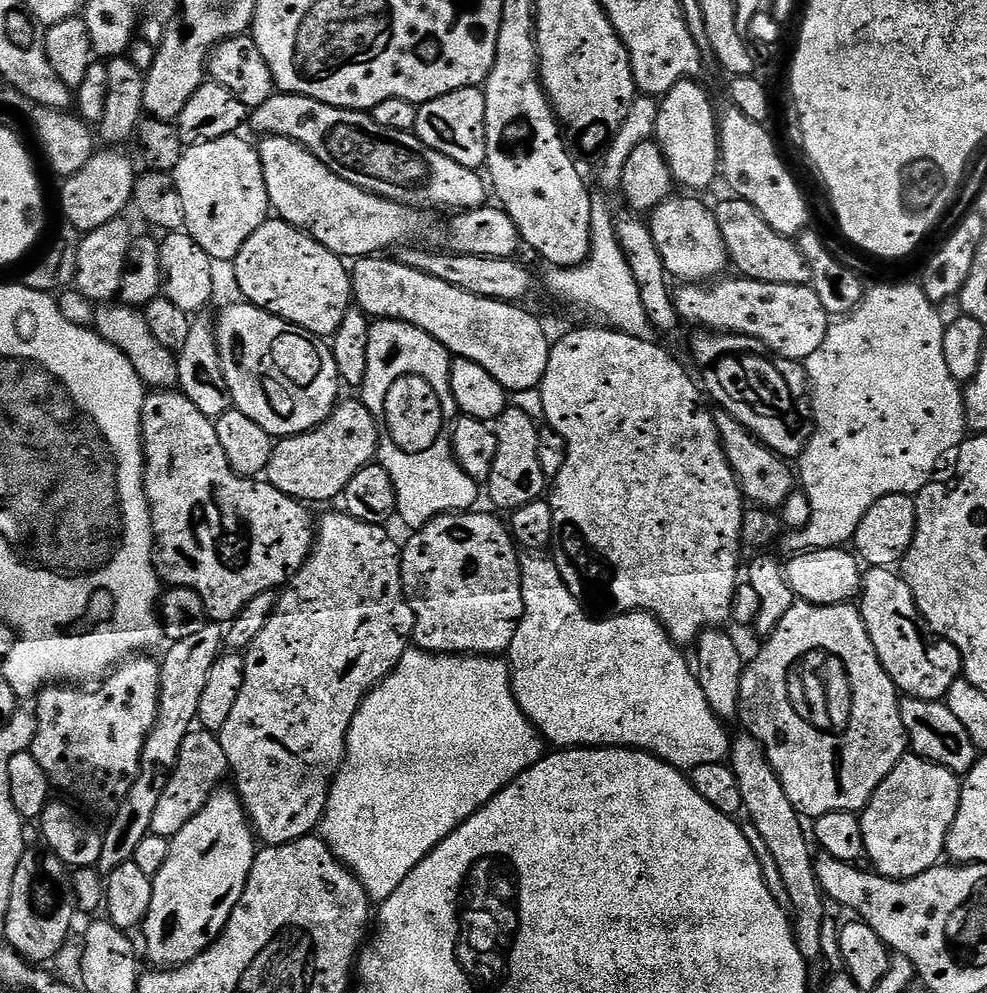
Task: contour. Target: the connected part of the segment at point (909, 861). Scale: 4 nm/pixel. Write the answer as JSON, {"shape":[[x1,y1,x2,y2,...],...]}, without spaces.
{"shape":[[906,754,890,770,890,774,874,790,870,802,859,813,864,839,864,855,867,863,881,876,889,876,891,880,909,880,926,870,937,867,945,855,944,847,950,826,958,814,960,805,961,777,918,755]]}

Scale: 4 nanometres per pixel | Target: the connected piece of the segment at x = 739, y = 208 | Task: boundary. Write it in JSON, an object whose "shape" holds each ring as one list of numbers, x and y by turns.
{"shape":[[727,198,720,205,715,205,716,221,722,230,722,242,726,242,726,250,731,267,737,268,739,275,745,280,757,280,767,284,811,285,811,268,795,239,778,234,750,206,750,202]]}

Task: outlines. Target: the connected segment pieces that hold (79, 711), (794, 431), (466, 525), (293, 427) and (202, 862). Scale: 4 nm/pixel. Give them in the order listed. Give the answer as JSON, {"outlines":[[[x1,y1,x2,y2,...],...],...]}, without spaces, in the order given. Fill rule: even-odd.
{"outlines":[[[133,654,121,660,103,683,93,687,96,688,93,692,83,692,80,686,48,686,35,697,36,733,30,751,38,758,42,770,46,770,53,789,61,788,65,797,81,800,92,812,118,811,140,773,142,750,156,721,160,697,160,665,148,656,151,655]],[[700,330,697,333,692,340,692,356,700,367,699,379,711,403,720,404,716,406,746,426,772,452,785,458,800,457,812,436,810,385,803,363,781,356,759,356,757,340,739,336,737,332]],[[469,510,467,512,447,512,445,516,439,516,430,521,426,526,415,529,408,540,408,545,403,545,400,554,400,573,404,583,404,593,408,595,410,606,416,615,416,625,412,631,412,640,415,647,423,652,435,652,437,654,467,654,470,656,495,656,507,653,508,647,514,642,514,634,518,634,520,620,524,616,524,591,522,590,522,578,520,577,520,557,518,545,510,531,509,525,504,524,496,516,481,510]],[[239,302,240,304,232,304,224,313,221,314,220,320,215,321,216,325,216,341,218,342,218,350,222,358,222,370,226,374,226,386,229,394,232,395,234,407,242,414,246,414,246,418,254,418,254,422,258,422,258,426,262,426,262,430,266,430,274,438,283,438,285,436,297,436,303,432,308,432,312,428,316,428,319,424,323,424,329,416,332,415,333,408,336,407,341,399,342,381,338,374,338,366,334,362,334,354,331,347,321,337,310,334,306,330,302,330,298,326,294,326,290,322,286,322,277,316,271,316,266,310,262,310,258,306,247,302]],[[217,790,208,799,206,806,202,806,202,810,198,810,198,814,194,814,194,818,190,818,190,822,186,822,186,826,182,826,182,830,171,837,166,866,162,866,162,870,158,870,158,874,152,877,150,910,143,922,142,933,144,932,144,948,148,951,149,962,152,963,149,965,157,969,178,968,181,964,189,964,191,960,201,956,222,934,234,906,238,906,244,893,258,851,258,840,240,797,235,791,224,791]]]}

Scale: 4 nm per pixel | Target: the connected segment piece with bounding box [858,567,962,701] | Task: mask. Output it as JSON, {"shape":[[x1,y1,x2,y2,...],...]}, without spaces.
{"shape":[[869,567,864,572,864,587,858,597,860,617,864,620,866,630,870,634,870,642,874,642,874,650,897,689,904,696,914,696,917,700,943,701,948,695,950,686,962,676,962,661,960,652,948,640,933,632,932,627,925,622,918,606,914,602,914,594,904,581,903,575,892,568]]}

